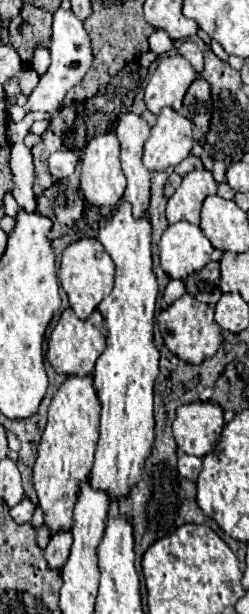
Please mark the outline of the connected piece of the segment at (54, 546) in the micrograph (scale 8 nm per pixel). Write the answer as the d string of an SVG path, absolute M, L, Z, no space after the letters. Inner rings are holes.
M69 530L51 534L51 540L45 548L45 558L51 568L61 568L65 564L69 550L71 550L71 544L73 544L73 536Z

